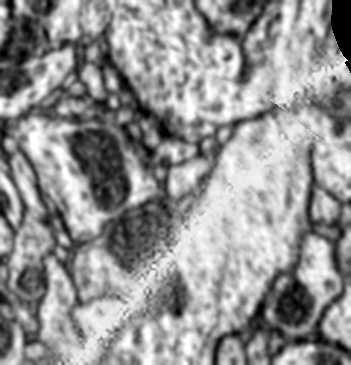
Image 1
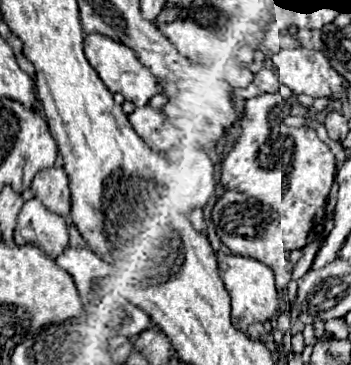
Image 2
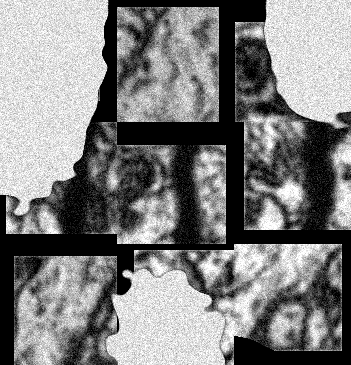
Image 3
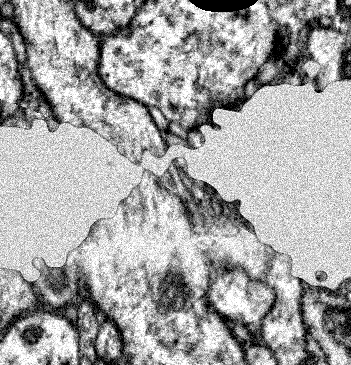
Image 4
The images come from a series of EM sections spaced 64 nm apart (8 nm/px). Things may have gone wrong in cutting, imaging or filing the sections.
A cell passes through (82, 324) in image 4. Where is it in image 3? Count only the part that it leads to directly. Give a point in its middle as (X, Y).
(317, 329)

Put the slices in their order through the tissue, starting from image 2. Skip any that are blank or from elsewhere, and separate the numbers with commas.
2, 3, 1, 4

